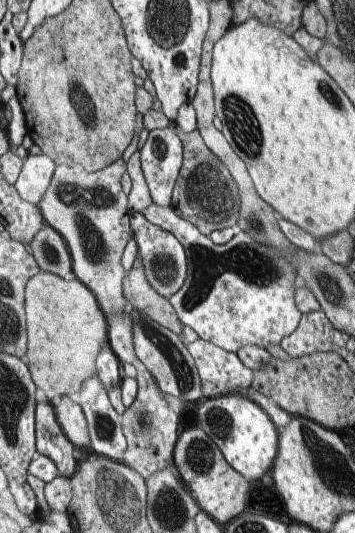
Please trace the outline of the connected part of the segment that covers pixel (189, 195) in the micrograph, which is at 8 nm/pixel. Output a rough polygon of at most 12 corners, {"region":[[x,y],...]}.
{"region":[[185,136],[171,207],[206,236],[236,228],[241,198],[201,136]]}

